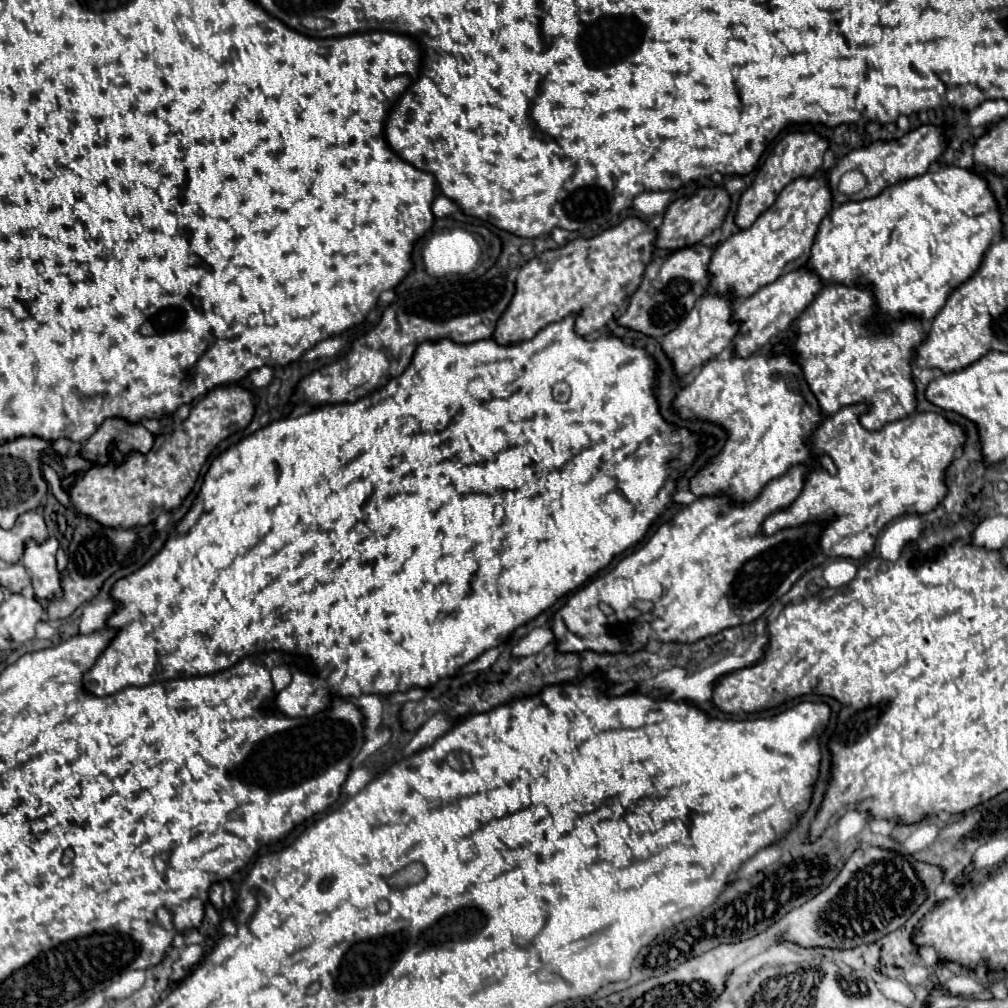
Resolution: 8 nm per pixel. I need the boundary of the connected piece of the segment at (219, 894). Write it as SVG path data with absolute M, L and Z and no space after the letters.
M221 883L213 884L209 892L209 901L217 910L225 909L223 901L223 887Z

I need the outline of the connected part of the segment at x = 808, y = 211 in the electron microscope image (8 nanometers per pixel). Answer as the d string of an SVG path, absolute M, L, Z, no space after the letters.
M826 172L790 182L778 194L776 204L758 216L750 228L740 230L718 244L710 262L712 290L726 292L726 288L738 288L738 298L748 298L762 286L774 282L778 276L794 268L802 268L810 258L816 232L830 210L832 190Z

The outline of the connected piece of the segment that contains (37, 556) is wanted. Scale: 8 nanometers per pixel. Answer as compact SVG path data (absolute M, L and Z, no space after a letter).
M50 536L42 544L26 542L22 564L30 572L36 598L40 600L62 598L62 584L56 568L56 552L58 552L58 540L54 536Z

